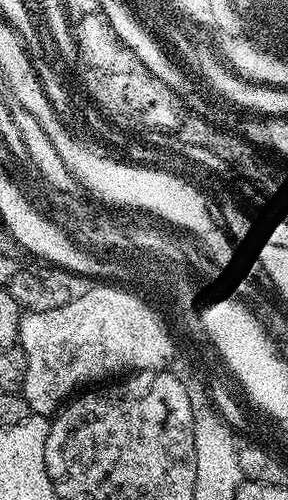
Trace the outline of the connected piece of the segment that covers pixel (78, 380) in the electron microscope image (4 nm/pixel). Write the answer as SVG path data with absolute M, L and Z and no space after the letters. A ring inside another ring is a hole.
M96 284L86 296L70 299L49 311L27 311L21 317L18 345L26 352L22 393L31 413L55 415L65 399L81 388L123 375L123 370L143 372L167 367L172 358L169 331L157 311L134 310L136 301L128 300L126 293L122 296L117 285ZM98 304L104 304L104 310Z

